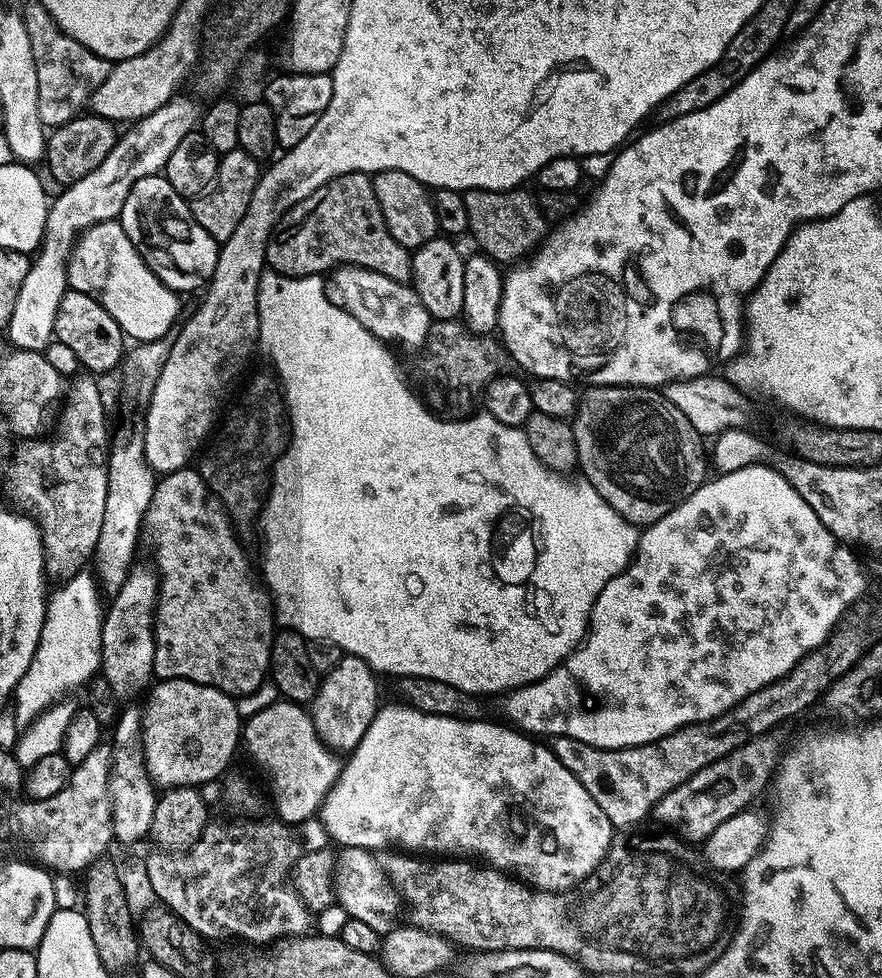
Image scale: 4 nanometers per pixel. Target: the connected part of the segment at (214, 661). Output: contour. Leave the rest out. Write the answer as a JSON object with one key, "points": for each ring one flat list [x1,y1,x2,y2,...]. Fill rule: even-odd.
{"points":[[195,467,179,468,173,472,165,472,156,481,153,490,153,498,150,500,149,509,146,510,143,520,143,535,152,543,152,552,156,555,155,571,158,573,160,595,156,598,156,611,154,613,154,627,156,630,156,649,154,650,153,677,157,681,162,680,189,680,195,684,205,684,211,688,222,690,227,696,241,698,256,692,263,686,264,680,270,676,270,654,272,653,272,638,274,635,274,609,269,593,263,587,255,588,252,585,252,572,248,569,248,560,244,557,243,548,236,542,236,536,232,533,233,525,230,517,224,511,218,497,213,496,212,491,206,486,206,482,200,476]]}

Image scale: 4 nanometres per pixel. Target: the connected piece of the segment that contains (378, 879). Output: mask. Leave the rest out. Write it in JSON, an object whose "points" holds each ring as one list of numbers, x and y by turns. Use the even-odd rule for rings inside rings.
{"points":[[341,847,336,852,335,903,344,907,346,914,351,919,366,922,366,926,383,934,390,931,391,928,397,927,396,915,399,912,401,915,402,908,398,903,396,889,388,883,388,877,384,874,381,861,375,860,372,856,375,855,366,848]]}

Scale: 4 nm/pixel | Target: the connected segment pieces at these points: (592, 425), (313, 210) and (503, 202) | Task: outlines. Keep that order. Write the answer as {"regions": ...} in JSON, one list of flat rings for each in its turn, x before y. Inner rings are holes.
{"regions":[[[598,384,588,386,583,389,582,395,579,397,576,414,571,421,572,433,574,434,574,442,576,443,576,459,578,468,583,479,594,486,594,490,598,490,598,494,602,494,602,498,606,498,606,502,610,506,614,506,614,510,618,510,618,514,622,514,622,518,626,518,637,526,647,526,653,524,658,518,662,518,666,514,670,514,670,510,674,510,686,498,690,498,690,494,694,494,694,490,698,490,705,482,710,472,710,460,706,455,706,444,704,448,702,436,690,424,690,420,686,414,682,414,673,402,667,400,663,391,654,388,638,388,635,384]],[[366,172,342,174,326,182,326,186,314,190,310,198,295,204,280,219,275,232,268,240,267,267,283,276,320,276,331,273,340,265,356,265,377,271,388,278,411,281,412,257,409,249,396,240,393,229,389,228,384,211,380,209,380,196,372,185,372,180,373,177]],[[470,188,464,192,469,235,497,263,506,264,525,257,547,233,548,225,539,206,524,191,522,188,508,192]]]}

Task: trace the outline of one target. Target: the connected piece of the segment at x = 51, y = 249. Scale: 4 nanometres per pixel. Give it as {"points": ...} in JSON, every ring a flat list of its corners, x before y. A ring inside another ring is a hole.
{"points":[[173,98,167,100,154,114,146,114,135,121,128,133,121,135,116,145,78,182,67,185,60,195,51,201,45,222,43,243,38,249,37,260,28,265,26,282,18,290,18,302,14,302,14,314,6,329,6,339,14,348,44,352,48,343,53,343,56,331,54,318,58,314,58,302,62,302,64,293,69,291,66,261,72,252,72,245,78,239,78,233,95,224,117,219,138,178,163,173,170,154,174,154,178,142,186,138,198,124,198,108,188,100]]}

